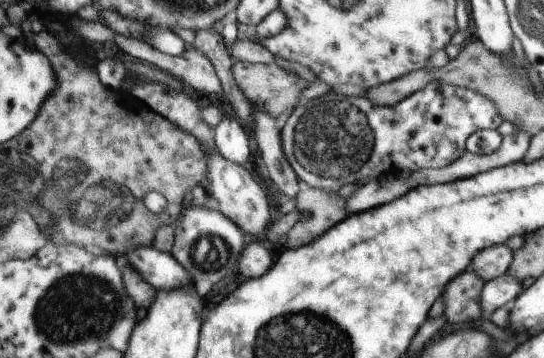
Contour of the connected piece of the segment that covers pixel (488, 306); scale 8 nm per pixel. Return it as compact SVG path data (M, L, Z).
M507 272L502 273L484 283L480 293L480 308L492 312L505 305L507 301L515 299L521 290L523 290L521 280Z

